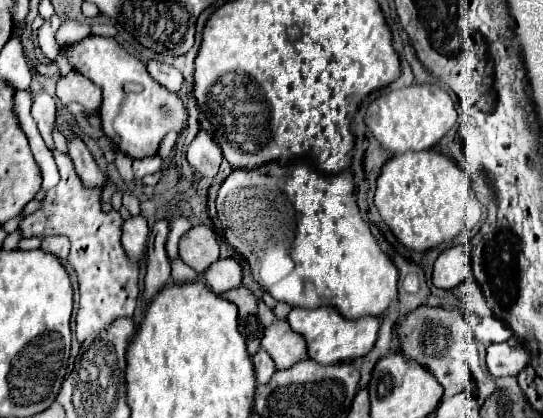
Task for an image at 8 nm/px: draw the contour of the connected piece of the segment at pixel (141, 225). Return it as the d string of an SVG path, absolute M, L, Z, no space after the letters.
M130 216L122 222L122 246L132 260L142 260L148 238L148 224L144 216Z

